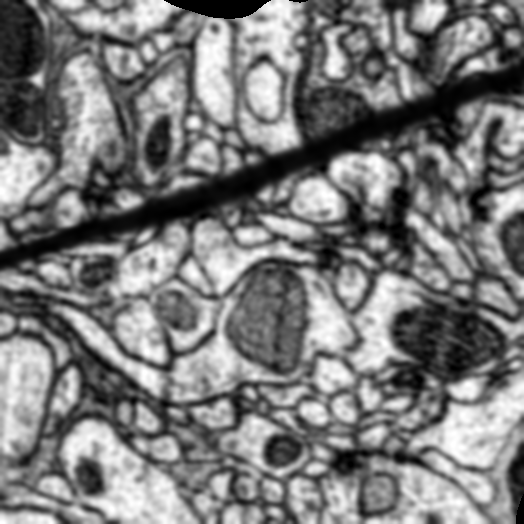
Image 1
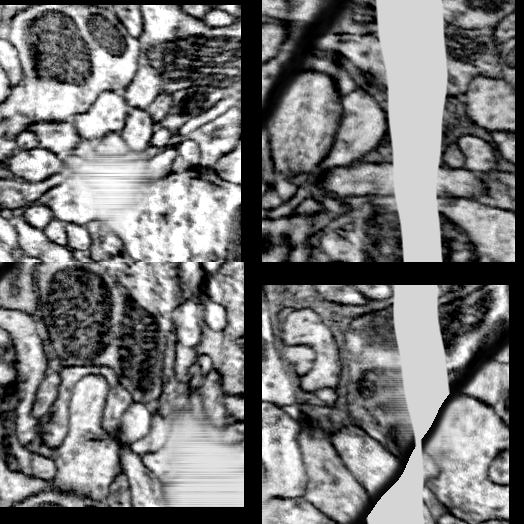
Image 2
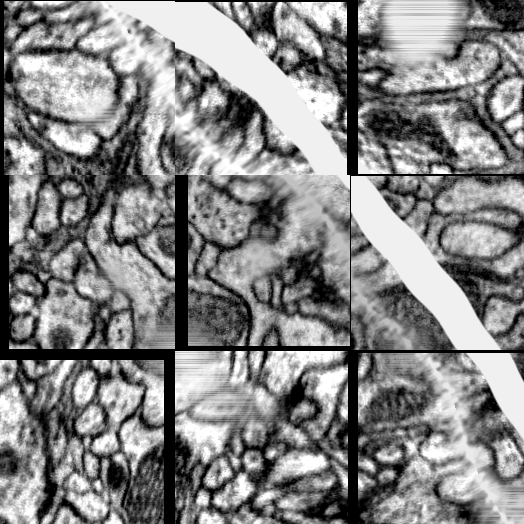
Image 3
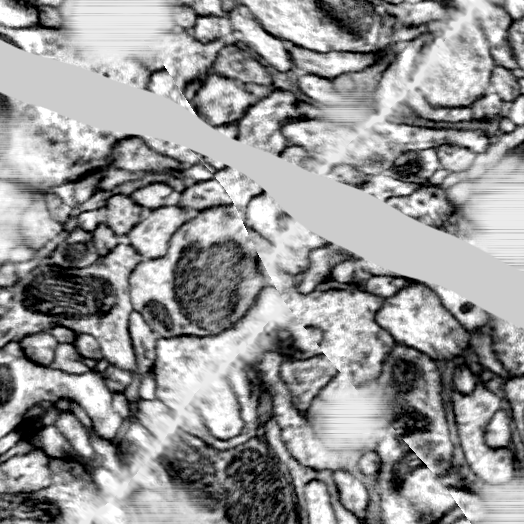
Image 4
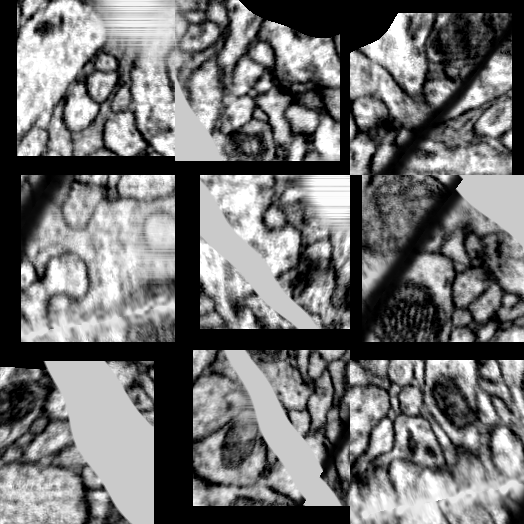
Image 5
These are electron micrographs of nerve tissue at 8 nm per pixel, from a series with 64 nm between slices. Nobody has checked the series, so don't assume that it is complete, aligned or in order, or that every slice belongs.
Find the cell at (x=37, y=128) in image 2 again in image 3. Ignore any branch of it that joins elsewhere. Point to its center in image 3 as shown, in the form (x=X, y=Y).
(x=120, y=333)

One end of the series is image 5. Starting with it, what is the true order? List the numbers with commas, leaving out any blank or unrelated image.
5, 1, 3, 4, 2

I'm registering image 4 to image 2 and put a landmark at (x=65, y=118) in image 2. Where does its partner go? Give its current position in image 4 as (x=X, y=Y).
(x=208, y=220)

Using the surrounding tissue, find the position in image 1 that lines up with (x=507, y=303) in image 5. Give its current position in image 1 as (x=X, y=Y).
(x=448, y=239)

